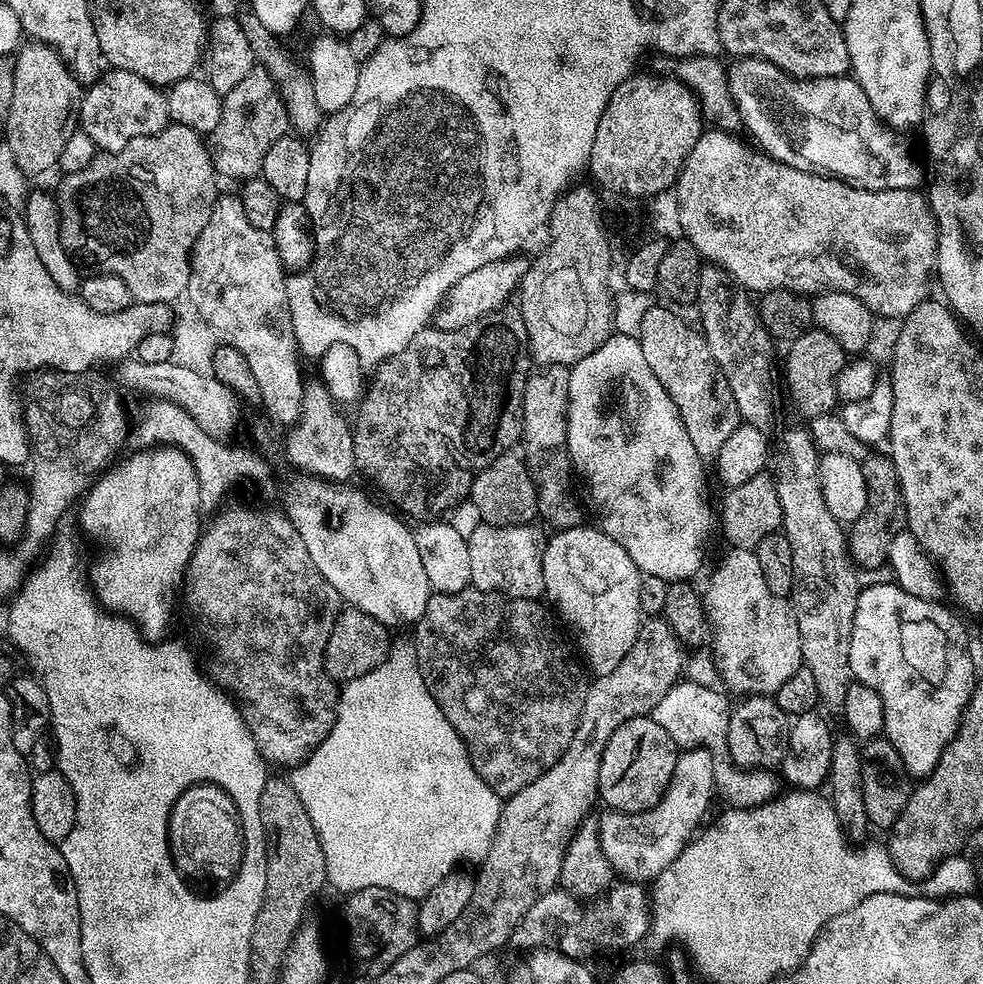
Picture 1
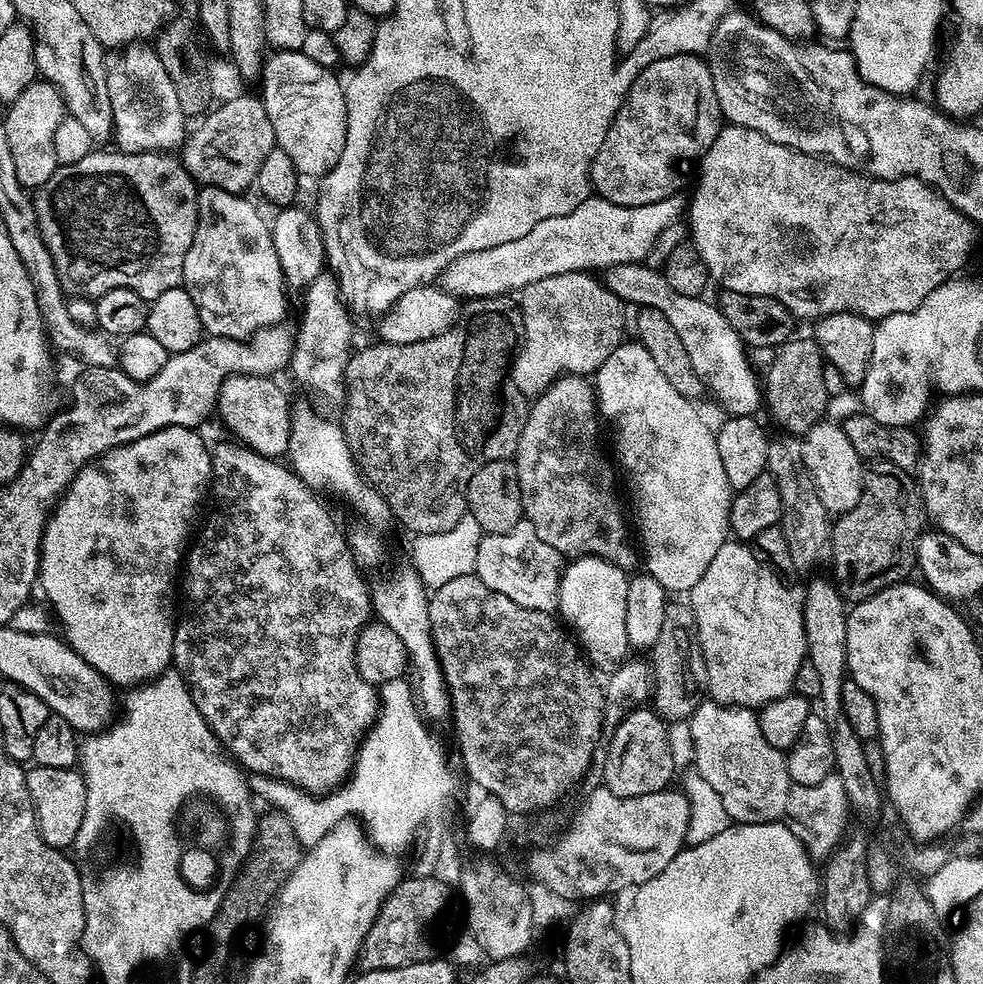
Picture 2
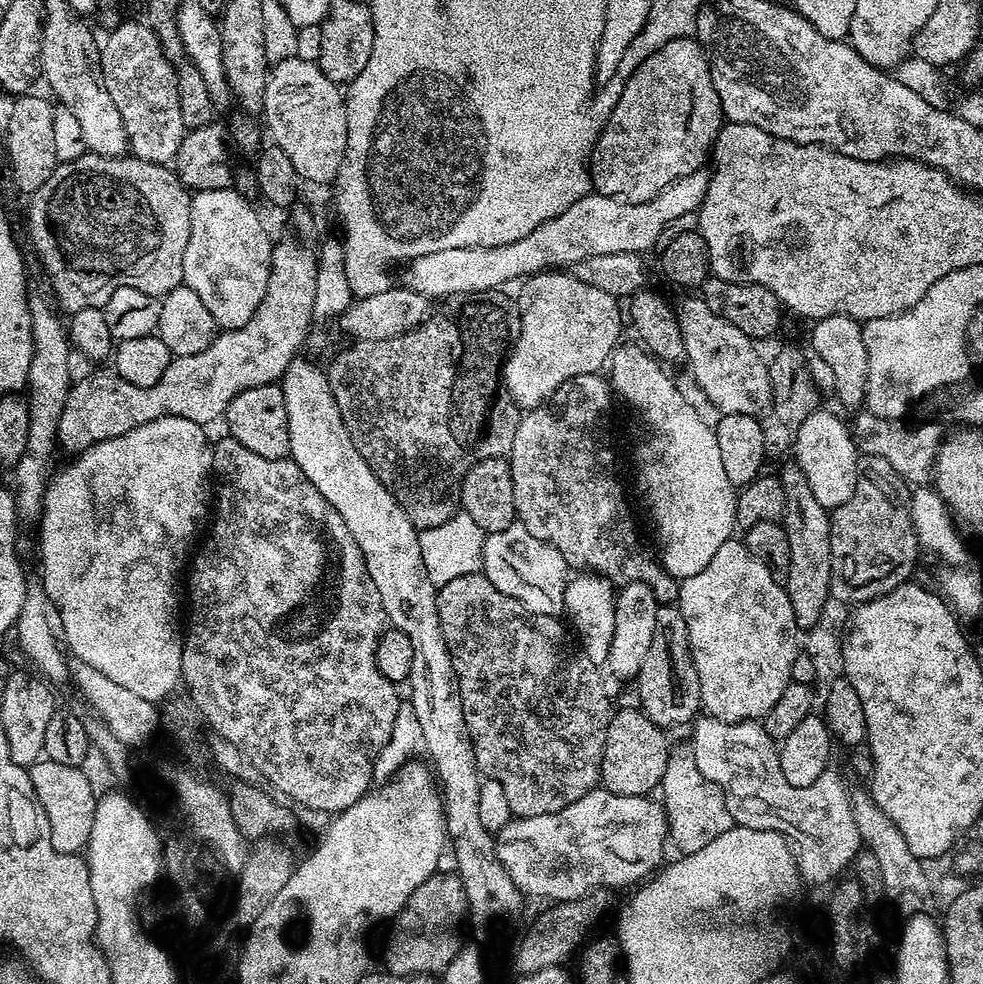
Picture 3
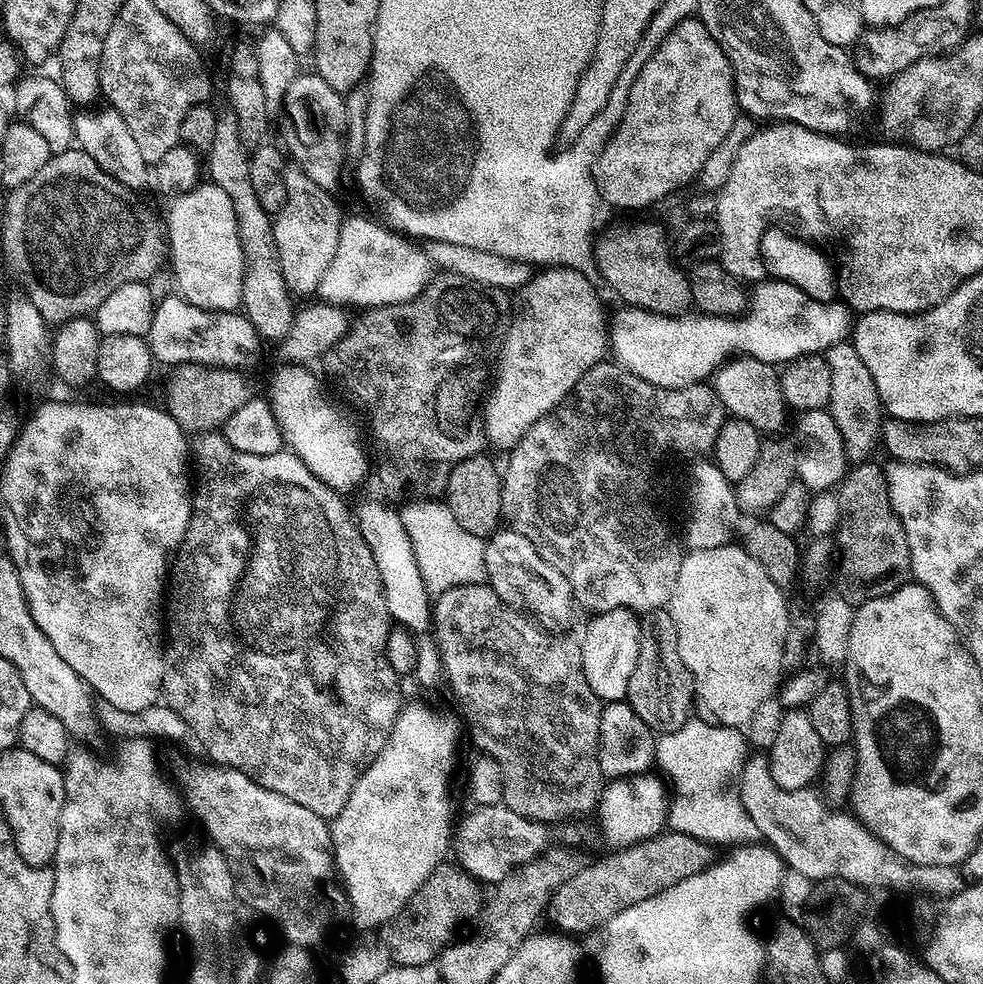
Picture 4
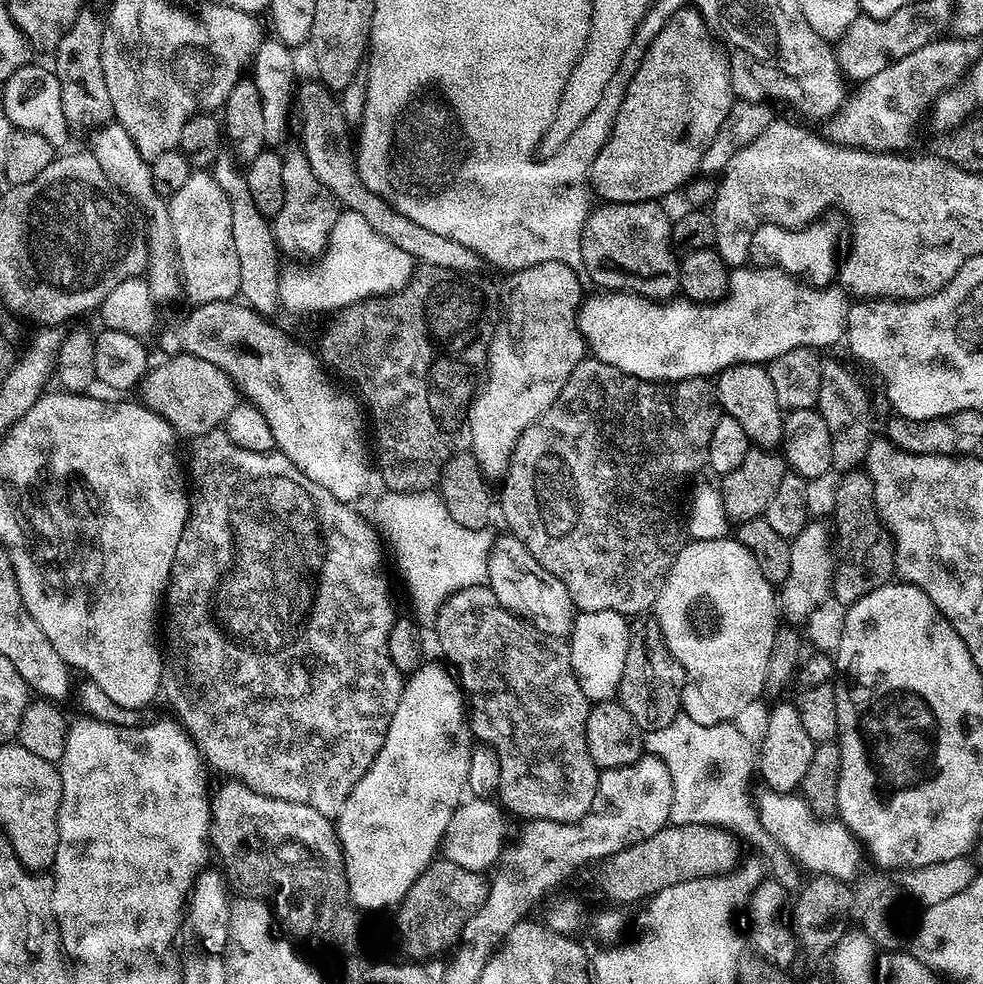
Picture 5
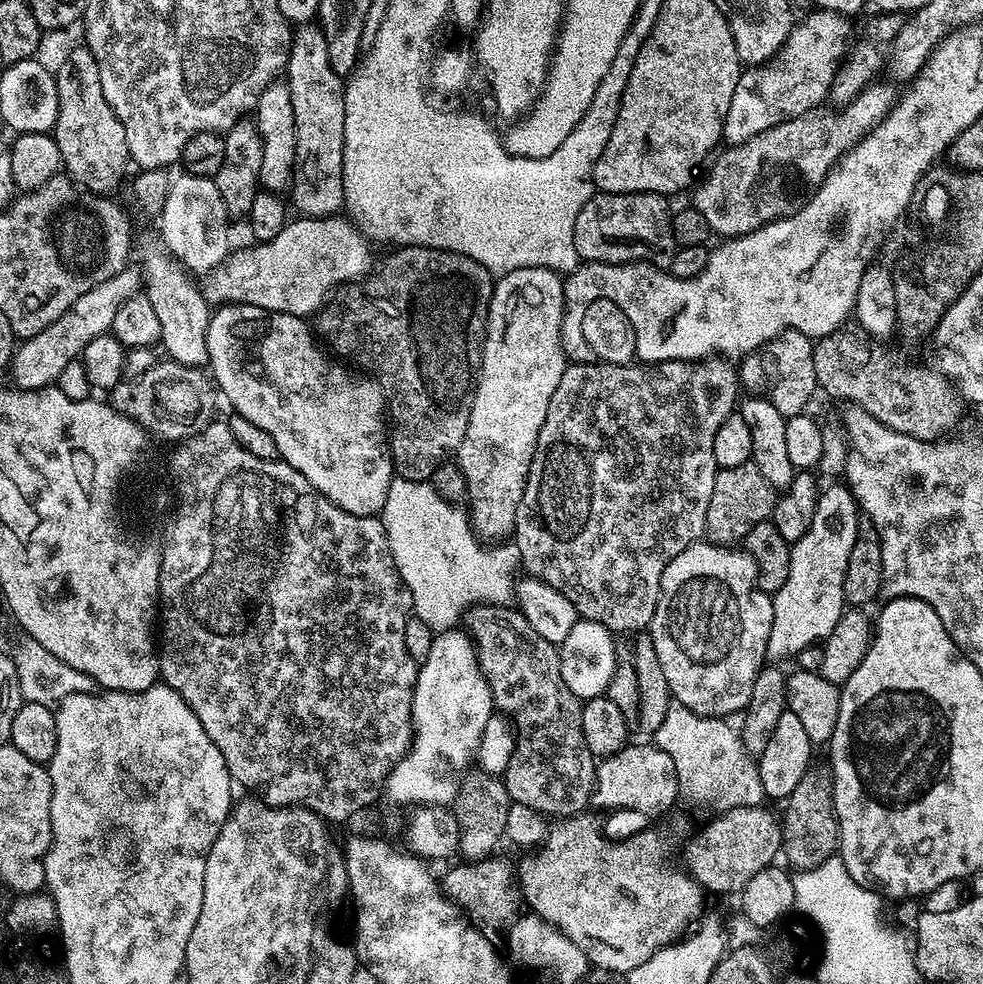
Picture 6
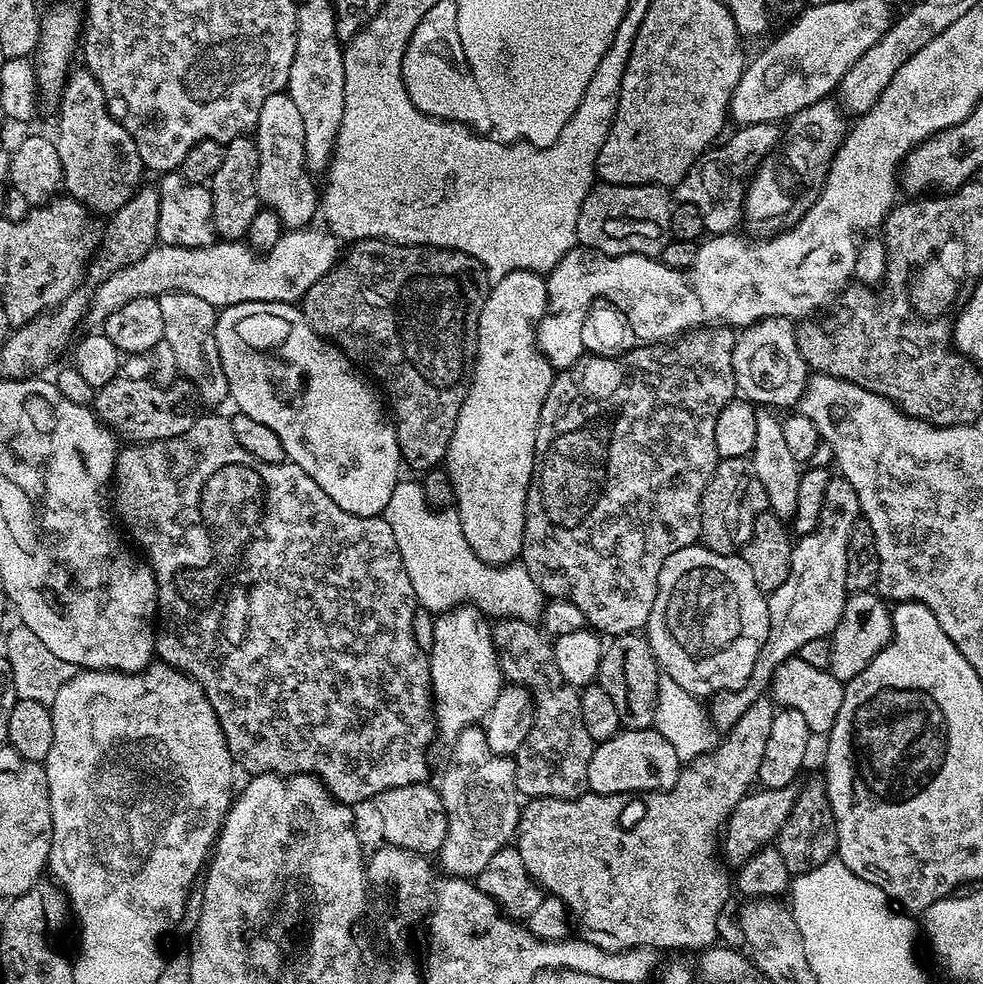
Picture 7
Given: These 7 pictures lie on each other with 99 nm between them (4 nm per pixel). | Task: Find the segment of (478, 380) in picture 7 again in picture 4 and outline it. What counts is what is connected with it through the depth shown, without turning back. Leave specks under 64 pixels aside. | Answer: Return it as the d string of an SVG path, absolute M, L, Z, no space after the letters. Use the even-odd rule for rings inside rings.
M560 266L541 271L515 293L516 313L504 336L500 369L482 404L482 432L494 443L515 444L539 416L564 400L582 374L605 359L610 336L592 283L581 272Z

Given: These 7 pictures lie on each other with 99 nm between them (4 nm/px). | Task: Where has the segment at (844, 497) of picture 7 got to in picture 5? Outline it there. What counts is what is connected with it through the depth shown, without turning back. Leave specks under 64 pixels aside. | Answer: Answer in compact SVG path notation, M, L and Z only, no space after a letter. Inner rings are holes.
M822 520L809 521L802 533L791 541L790 574L781 585L778 606L783 619L785 616L785 621L794 626L805 623L811 612L831 593L836 556L831 529L824 523L826 522Z

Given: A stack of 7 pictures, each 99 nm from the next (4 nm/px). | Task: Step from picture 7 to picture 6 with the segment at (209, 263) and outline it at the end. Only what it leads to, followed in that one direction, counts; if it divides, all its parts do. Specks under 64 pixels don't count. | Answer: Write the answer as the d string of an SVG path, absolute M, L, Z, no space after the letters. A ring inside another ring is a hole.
M340 214L295 219L287 221L280 233L268 242L255 243L252 248L235 249L211 273L210 288L206 288L204 292L209 305L250 304L268 312L286 313L303 319L317 313L338 289L371 273L374 266L371 243L351 219ZM131 267L124 268L114 278L92 287L74 302L70 310L66 310L66 314L17 347L8 374L19 391L41 391L53 385L68 362L77 359L94 338L111 329L119 306L141 289L141 275L133 270Z

